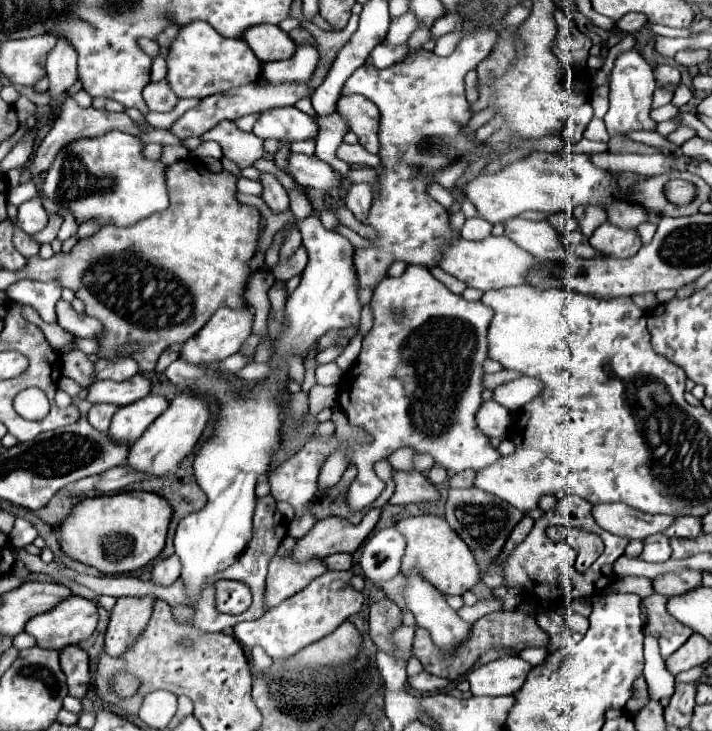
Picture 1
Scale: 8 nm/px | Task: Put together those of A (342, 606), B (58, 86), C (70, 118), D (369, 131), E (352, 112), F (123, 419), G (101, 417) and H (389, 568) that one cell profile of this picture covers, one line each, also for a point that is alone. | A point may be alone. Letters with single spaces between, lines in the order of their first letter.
A
B
C
D E
F
G
H

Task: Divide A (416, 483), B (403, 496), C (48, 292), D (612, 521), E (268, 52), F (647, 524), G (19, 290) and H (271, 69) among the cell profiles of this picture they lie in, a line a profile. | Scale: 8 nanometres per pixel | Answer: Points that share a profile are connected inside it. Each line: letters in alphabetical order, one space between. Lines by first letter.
A B
C G
D F
E
H

